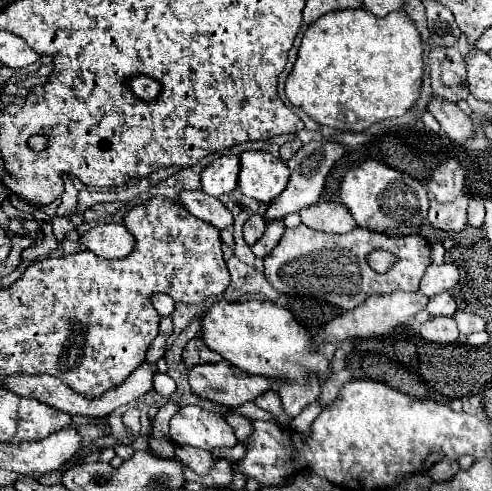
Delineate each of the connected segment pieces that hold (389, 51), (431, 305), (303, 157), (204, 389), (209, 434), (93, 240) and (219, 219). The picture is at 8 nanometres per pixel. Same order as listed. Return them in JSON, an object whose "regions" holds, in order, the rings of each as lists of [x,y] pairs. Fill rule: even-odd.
{"regions":[[[[344,9],[326,13],[310,25],[302,37],[298,59],[286,79],[286,97],[320,125],[340,131],[364,131],[374,123],[400,117],[410,111],[420,97],[424,75],[424,47],[420,31],[404,9],[376,17],[366,9]]],[[[448,291],[430,297],[428,305],[426,305],[426,310],[432,316],[452,316],[456,311],[456,308],[456,302]]],[[[316,139],[316,141],[310,141],[306,145],[300,147],[300,151],[296,151],[290,161],[286,161],[286,165],[290,167],[290,183],[288,187],[282,191],[282,195],[268,205],[268,211],[266,211],[266,221],[270,219],[278,219],[278,217],[286,217],[288,213],[298,213],[302,207],[308,207],[308,205],[314,205],[324,189],[324,179],[326,175],[330,173],[330,169],[334,167],[334,163],[338,159],[342,159],[346,147],[342,143],[336,143],[332,139]]],[[[220,361],[216,365],[198,365],[190,369],[190,389],[194,395],[214,401],[224,407],[240,407],[248,401],[254,401],[258,395],[266,393],[272,387],[274,379],[266,379],[264,375],[246,375],[246,371],[238,371],[238,367]]],[[[196,405],[180,407],[170,419],[170,439],[212,451],[216,447],[234,447],[238,443],[232,427],[220,413],[204,411]]],[[[112,223],[112,225],[98,225],[90,229],[80,237],[80,243],[88,251],[96,253],[98,257],[122,259],[130,255],[136,241],[134,235],[130,235],[130,231],[124,225]]],[[[182,191],[180,193],[182,205],[198,219],[212,223],[216,229],[228,229],[234,219],[232,213],[222,205],[220,199],[206,195],[204,191]]]]}

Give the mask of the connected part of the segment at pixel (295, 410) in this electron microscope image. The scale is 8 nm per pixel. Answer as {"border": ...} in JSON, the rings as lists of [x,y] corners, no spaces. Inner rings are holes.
{"border":[[[310,375],[310,385],[298,385],[298,383],[280,383],[278,393],[284,403],[284,411],[288,417],[296,417],[302,407],[318,399],[320,395],[320,383],[316,375]]]}

